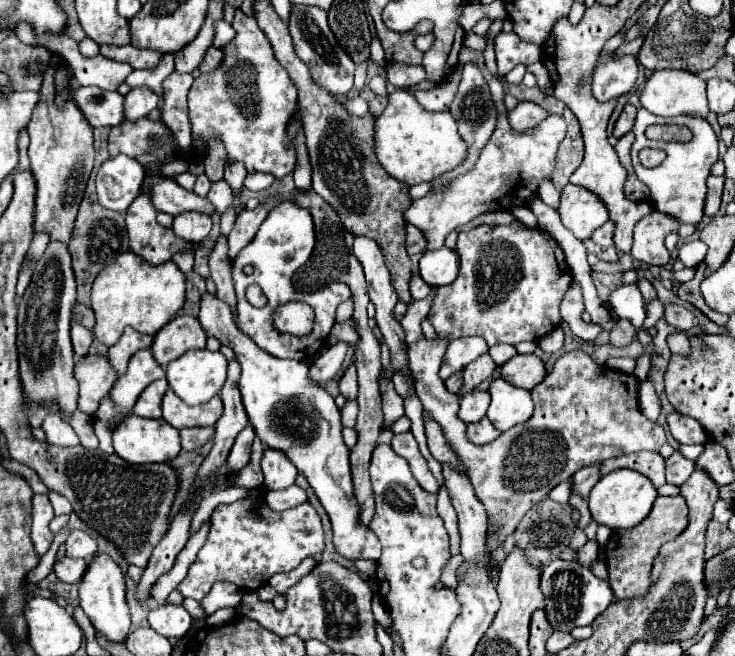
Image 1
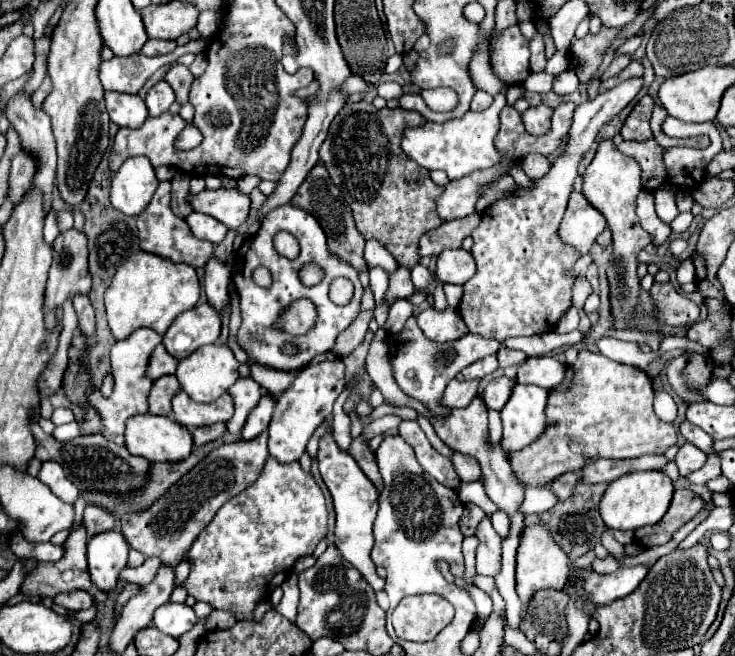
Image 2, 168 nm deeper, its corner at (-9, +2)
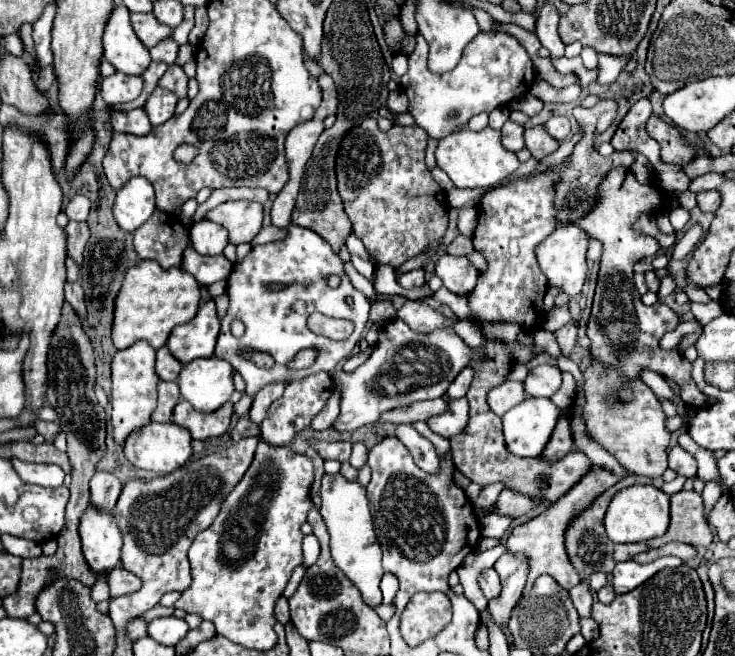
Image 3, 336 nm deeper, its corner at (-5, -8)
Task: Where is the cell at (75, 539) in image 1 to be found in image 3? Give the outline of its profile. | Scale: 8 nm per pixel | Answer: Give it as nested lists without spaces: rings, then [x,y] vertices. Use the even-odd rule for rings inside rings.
[[[96,472],[90,480],[90,492],[92,492],[92,506],[96,510],[104,510],[104,512],[112,512],[114,510],[114,504],[120,496],[120,482],[118,478],[114,478],[112,474],[108,472]]]

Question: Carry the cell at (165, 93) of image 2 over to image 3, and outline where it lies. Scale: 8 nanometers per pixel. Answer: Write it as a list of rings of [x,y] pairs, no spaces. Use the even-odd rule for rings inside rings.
[[[158,86],[150,94],[150,98],[146,100],[146,104],[144,104],[144,110],[148,112],[148,118],[150,118],[152,126],[160,126],[162,122],[170,120],[174,116],[176,102],[178,102],[178,98],[172,92],[168,92],[168,90],[164,90],[164,88]]]

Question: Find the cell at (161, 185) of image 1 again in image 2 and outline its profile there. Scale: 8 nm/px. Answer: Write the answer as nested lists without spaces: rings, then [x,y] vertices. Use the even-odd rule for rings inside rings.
[[[220,188],[212,192],[204,190],[196,196],[190,194],[188,200],[196,212],[214,216],[230,230],[238,230],[250,212],[250,196],[242,194],[238,188]]]

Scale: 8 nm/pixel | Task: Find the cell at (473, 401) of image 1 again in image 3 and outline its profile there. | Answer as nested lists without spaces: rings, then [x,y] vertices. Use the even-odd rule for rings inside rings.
[[[502,382],[488,392],[488,406],[496,416],[504,416],[506,410],[520,404],[526,398],[522,382]]]

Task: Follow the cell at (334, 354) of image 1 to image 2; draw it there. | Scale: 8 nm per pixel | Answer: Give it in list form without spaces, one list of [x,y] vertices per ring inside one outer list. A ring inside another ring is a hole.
[[[324,360],[318,364],[310,364],[298,372],[294,382],[286,388],[286,392],[276,400],[276,408],[268,426],[268,450],[280,462],[300,460],[310,436],[318,428],[322,420],[332,416],[332,406],[338,394],[344,390],[344,364],[342,360]]]

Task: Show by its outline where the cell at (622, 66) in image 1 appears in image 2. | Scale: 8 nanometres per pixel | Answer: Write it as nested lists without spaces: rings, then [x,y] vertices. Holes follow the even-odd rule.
[[[632,78],[632,80],[618,84],[616,88],[608,90],[608,92],[604,92],[604,94],[598,94],[594,100],[580,104],[574,112],[574,122],[568,132],[568,142],[562,148],[562,152],[558,154],[558,158],[552,162],[548,176],[542,176],[540,180],[532,180],[532,188],[518,186],[516,194],[496,200],[490,208],[486,208],[482,212],[480,226],[472,232],[472,238],[474,238],[472,256],[478,264],[478,270],[464,284],[464,296],[462,296],[462,302],[458,308],[458,312],[464,318],[470,332],[502,342],[510,336],[536,336],[536,334],[556,330],[556,322],[572,306],[570,290],[572,290],[574,278],[566,276],[566,270],[570,266],[574,266],[574,262],[578,260],[578,254],[574,248],[560,242],[558,226],[560,226],[560,220],[566,212],[566,204],[568,204],[568,196],[572,192],[574,178],[578,176],[578,164],[584,158],[584,154],[590,150],[590,146],[594,144],[598,132],[606,124],[610,124],[612,118],[628,106],[628,102],[640,92],[640,88],[642,88],[642,78]]]

